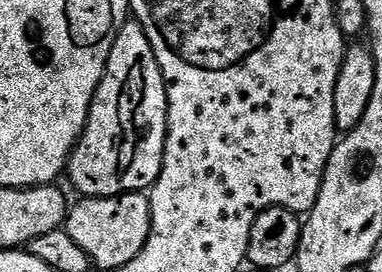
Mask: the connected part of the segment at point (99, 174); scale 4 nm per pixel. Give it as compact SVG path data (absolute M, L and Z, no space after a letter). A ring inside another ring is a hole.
M130 18L111 46L85 128L69 158L67 177L85 198L144 193L161 173L168 129L169 90L143 26Z

